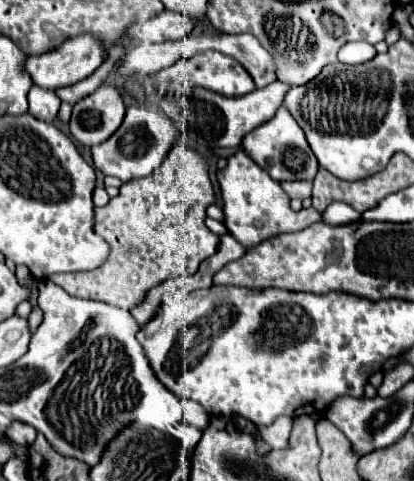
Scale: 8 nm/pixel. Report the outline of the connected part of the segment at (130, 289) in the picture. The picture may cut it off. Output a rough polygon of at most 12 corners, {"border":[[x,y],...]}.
{"border":[[175,144],[95,208],[95,270],[51,274],[131,310],[217,252],[205,158]]}

